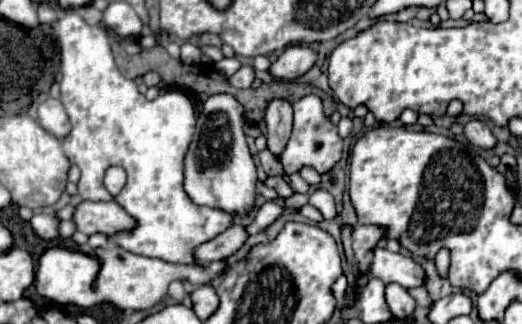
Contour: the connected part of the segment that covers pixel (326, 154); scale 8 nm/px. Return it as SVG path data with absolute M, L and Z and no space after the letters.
M308 95L296 101L294 103L294 129L288 139L288 145L284 147L280 155L280 163L284 171L290 175L290 173L296 173L300 167L308 165L322 175L322 173L328 173L340 161L340 157L342 157L342 137L338 135L336 125L324 115L320 97Z

